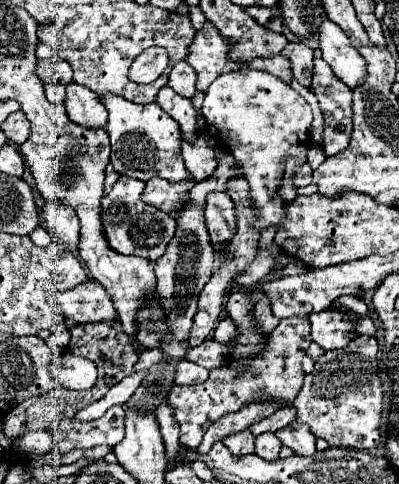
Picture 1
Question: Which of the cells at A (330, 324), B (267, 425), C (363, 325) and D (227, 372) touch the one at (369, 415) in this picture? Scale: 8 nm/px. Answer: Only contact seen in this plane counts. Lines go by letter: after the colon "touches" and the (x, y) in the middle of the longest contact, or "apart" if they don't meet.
A: touches (339, 348)
B: touches (294, 416)
C: touches (368, 335)
D: touches (299, 390)

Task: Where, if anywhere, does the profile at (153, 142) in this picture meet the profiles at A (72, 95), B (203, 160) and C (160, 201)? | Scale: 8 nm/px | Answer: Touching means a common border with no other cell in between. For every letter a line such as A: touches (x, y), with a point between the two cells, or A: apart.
A: touches (106, 108)
B: touches (183, 158)
C: touches (168, 179)

